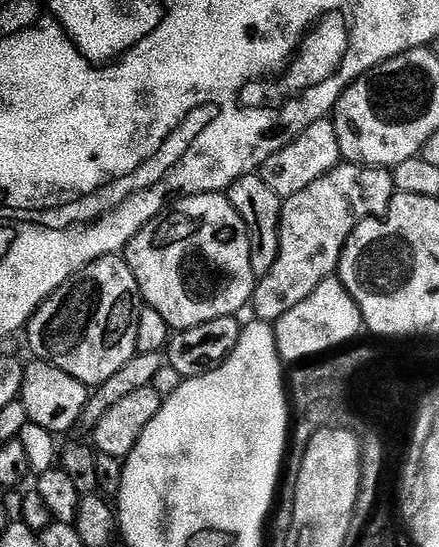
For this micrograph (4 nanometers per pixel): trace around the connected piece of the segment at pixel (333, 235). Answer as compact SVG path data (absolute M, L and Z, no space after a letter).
M341 161L325 176L286 198L281 205L275 265L267 274L260 276L253 289L251 311L257 314L254 316L261 321L276 321L287 313L287 309L295 309L303 297L311 297L313 290L338 270L345 243L353 230L363 220L386 211L394 194L392 170Z

